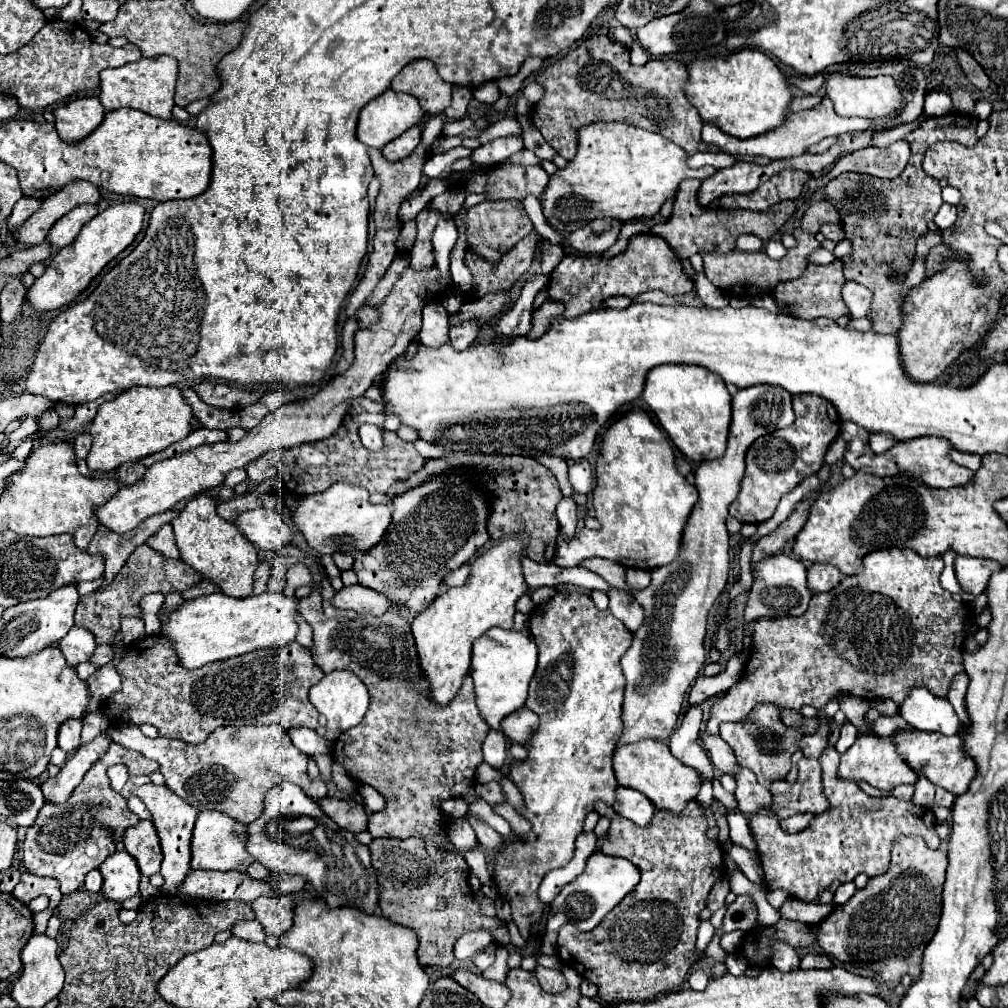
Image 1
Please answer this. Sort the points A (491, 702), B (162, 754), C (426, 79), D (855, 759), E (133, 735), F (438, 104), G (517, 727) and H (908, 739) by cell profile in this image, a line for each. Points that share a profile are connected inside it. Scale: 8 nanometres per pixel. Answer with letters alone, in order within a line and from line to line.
A
B E
C F
D
G
H

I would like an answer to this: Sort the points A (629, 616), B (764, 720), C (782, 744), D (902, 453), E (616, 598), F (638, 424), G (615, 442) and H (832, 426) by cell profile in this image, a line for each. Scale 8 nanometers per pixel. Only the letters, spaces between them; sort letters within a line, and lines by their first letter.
A E
B C
D
F G
H

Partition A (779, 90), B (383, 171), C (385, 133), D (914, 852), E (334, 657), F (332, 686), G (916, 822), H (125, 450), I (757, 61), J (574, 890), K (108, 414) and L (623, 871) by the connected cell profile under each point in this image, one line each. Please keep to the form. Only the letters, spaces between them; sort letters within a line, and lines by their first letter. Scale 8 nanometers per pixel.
A I
B
C
D
E
F
G
H K
J L

